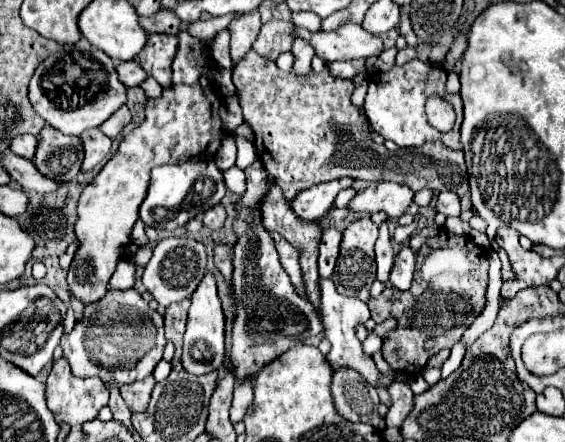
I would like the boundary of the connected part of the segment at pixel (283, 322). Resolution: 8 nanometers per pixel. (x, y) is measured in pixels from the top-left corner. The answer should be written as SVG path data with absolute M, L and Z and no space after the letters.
M256 160L244 170L244 174L248 188L236 206L238 218L234 224L234 286L236 302L240 302L240 306L234 320L232 370L236 370L238 378L242 378L244 374L258 374L268 362L280 356L280 352L286 352L296 344L306 344L306 340L324 334L324 324L316 308L292 290L288 274L278 262L276 248L272 246L272 236L264 230L260 214L256 214L256 202L260 200L260 194L264 194L264 182L268 176L262 162Z

